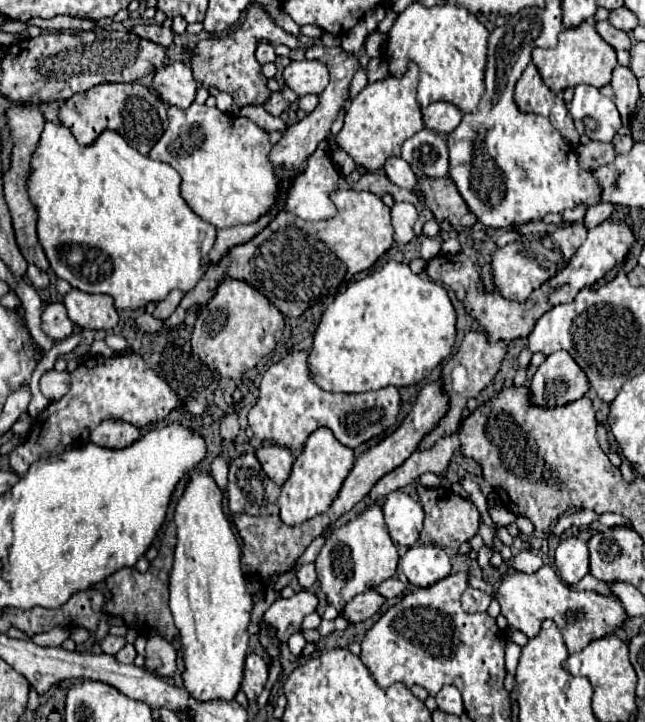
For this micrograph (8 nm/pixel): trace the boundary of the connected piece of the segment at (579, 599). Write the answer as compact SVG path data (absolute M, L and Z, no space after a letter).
M543 565L537 573L531 575L507 573L501 579L493 597L501 605L501 615L505 615L509 627L523 631L529 639L537 635L543 619L555 621L563 633L569 653L585 649L593 639L601 639L601 635L613 633L627 621L627 613L619 599L603 597L593 591L573 591L567 583L557 579L557 573L547 565Z

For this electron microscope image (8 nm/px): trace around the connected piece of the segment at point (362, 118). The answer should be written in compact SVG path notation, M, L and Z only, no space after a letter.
M409 61L407 73L403 77L385 77L381 81L369 83L347 107L345 125L337 135L337 145L347 151L357 165L375 171L385 165L389 157L401 155L401 145L405 139L413 137L423 129L421 107L417 103L417 83L419 71L417 65Z

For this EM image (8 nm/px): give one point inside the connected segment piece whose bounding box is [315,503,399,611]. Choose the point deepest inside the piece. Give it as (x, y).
(356, 557)

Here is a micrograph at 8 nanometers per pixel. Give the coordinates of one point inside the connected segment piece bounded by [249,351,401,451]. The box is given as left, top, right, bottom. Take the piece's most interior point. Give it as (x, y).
(290, 406)

